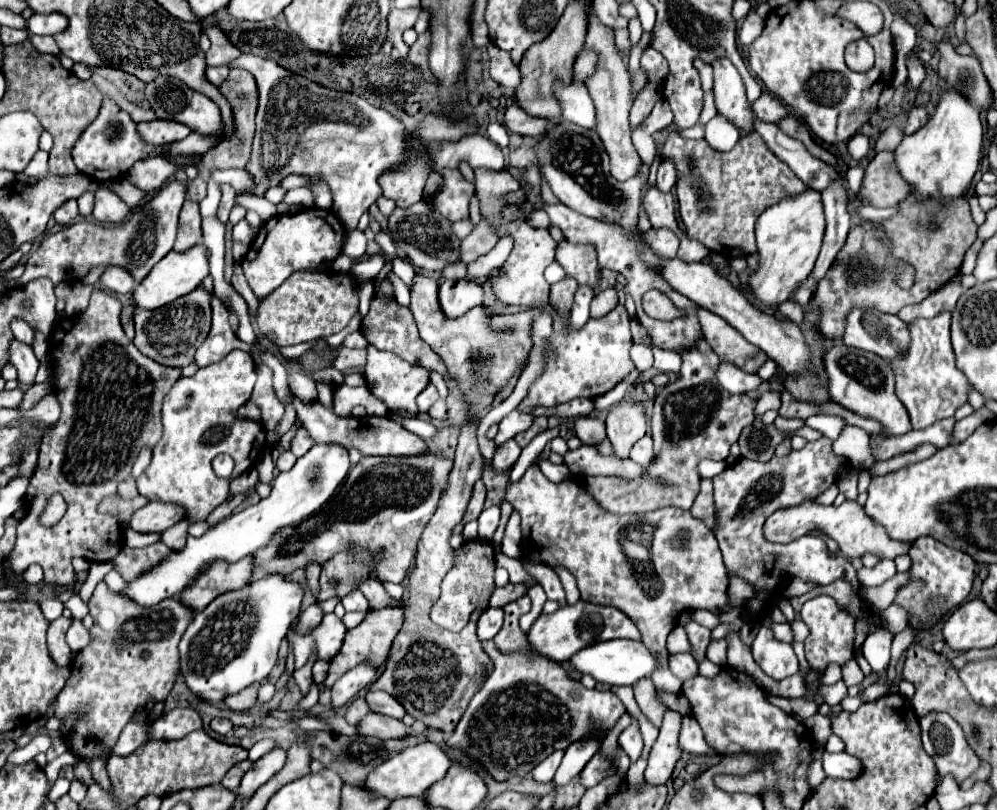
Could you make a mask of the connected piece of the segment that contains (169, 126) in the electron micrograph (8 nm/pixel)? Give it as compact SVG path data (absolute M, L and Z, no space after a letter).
M154 120L154 122L140 122L138 134L142 136L142 140L146 140L146 144L166 144L184 140L190 134L190 128L172 120Z

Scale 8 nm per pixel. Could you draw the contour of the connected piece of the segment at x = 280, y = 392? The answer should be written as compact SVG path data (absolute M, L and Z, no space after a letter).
M258 344L258 354L252 352L252 358L254 358L256 364L264 364L274 372L274 392L276 392L278 400L282 400L282 404L290 402L294 406L298 422L302 424L302 428L306 428L306 432L310 432L314 442L336 442L336 444L342 444L346 448L358 448L366 456L414 456L414 454L424 454L428 450L428 446L424 444L424 440L420 436L416 436L412 432L406 432L402 426L398 426L390 418L378 418L378 416L338 418L320 400L308 402L308 404L298 400L294 394L290 394L290 386L284 380L282 360L274 352L264 348L262 344Z

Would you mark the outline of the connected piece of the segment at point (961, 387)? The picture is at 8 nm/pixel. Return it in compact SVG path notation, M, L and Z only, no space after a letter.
M942 312L932 320L920 318L908 328L912 336L910 348L902 358L890 362L890 366L896 374L896 394L910 414L912 430L920 430L936 420L954 416L954 412L968 402L972 384L954 366L954 352L950 344L950 312Z

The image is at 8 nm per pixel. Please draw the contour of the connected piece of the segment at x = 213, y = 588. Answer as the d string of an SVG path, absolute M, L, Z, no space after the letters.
M246 556L246 560L238 560L236 564L226 564L224 560L218 560L218 564L212 564L190 588L186 588L186 592L182 592L180 600L188 604L194 612L200 612L216 596L248 584L252 570L252 556Z

